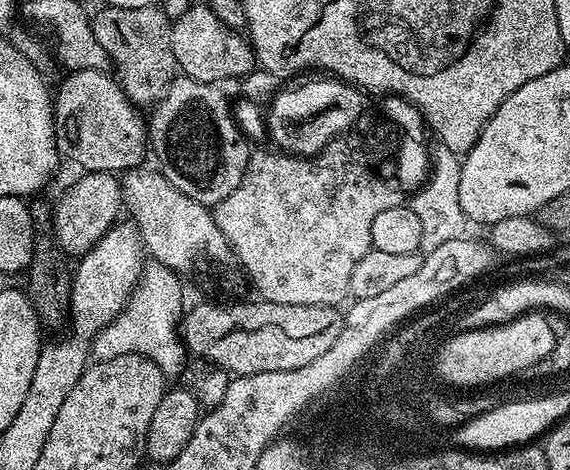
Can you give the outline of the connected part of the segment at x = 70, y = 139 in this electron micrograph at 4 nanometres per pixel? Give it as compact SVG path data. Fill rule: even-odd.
M72 70L66 76L53 94L55 143L60 159L74 160L85 172L130 172L142 167L143 157L149 154L149 126L114 77L102 70Z

